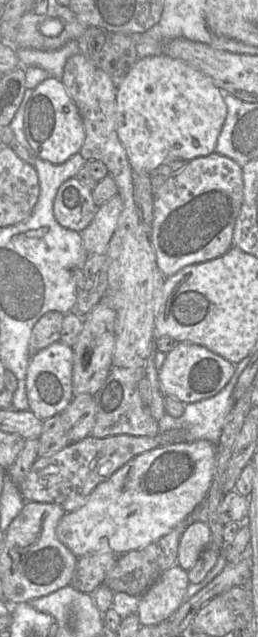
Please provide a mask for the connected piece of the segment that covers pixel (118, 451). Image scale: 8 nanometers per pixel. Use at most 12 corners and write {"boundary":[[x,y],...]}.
{"boundary":[[89,434],[37,457],[18,488],[65,512],[132,458],[182,441]]}

